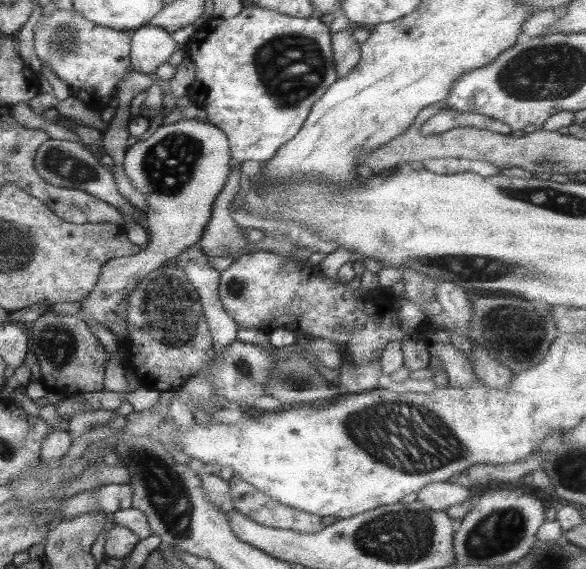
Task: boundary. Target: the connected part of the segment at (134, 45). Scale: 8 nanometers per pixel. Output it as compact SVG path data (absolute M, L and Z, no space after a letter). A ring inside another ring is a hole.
M151 26L139 27L131 36L130 65L133 71L141 74L156 72L173 53L187 49L187 45L177 44L165 28Z

